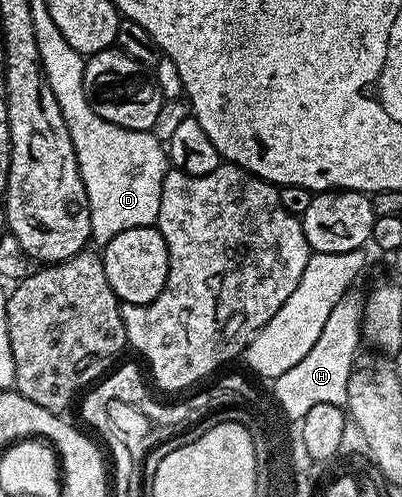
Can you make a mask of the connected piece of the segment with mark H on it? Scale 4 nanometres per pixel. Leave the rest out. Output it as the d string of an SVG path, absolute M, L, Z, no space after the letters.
M346 291L343 299L335 303L323 332L319 334L319 339L315 339L315 347L311 347L311 351L303 355L302 361L291 367L291 371L283 371L283 375L275 378L272 382L273 397L286 418L303 418L307 411L311 411L311 407L319 407L319 403L345 406L347 379L351 377L353 363L359 353L357 344L362 344L363 341L364 316L362 294L357 294L357 291Z

